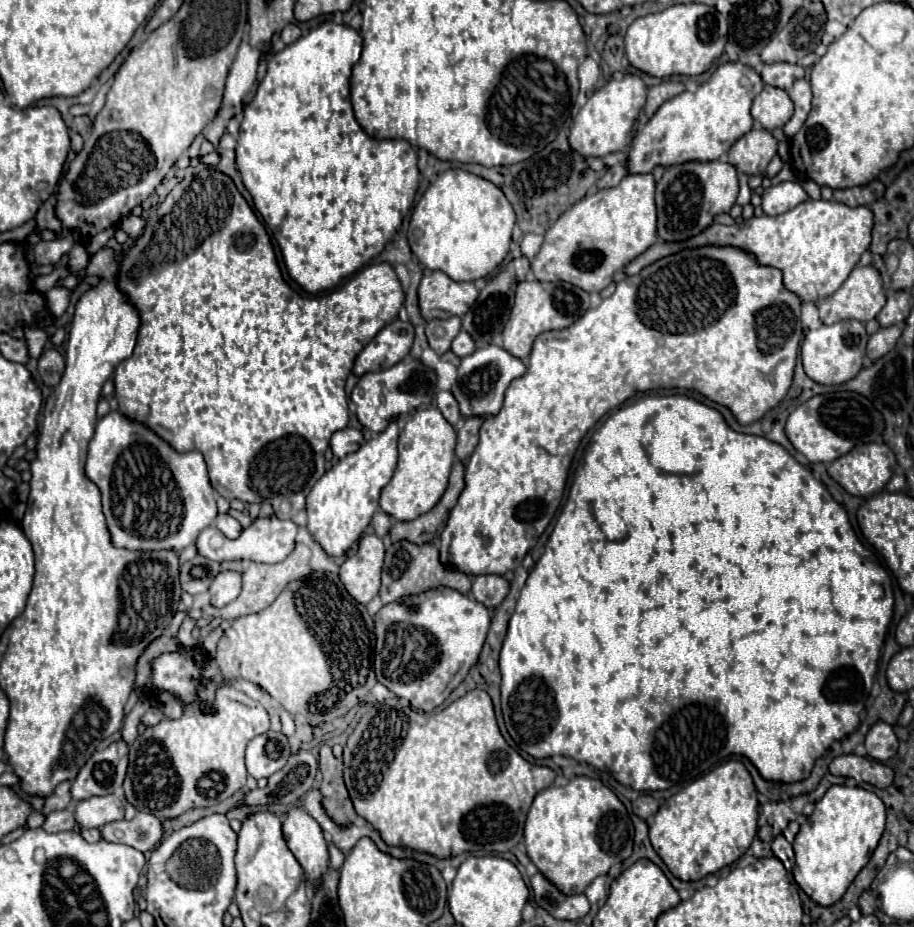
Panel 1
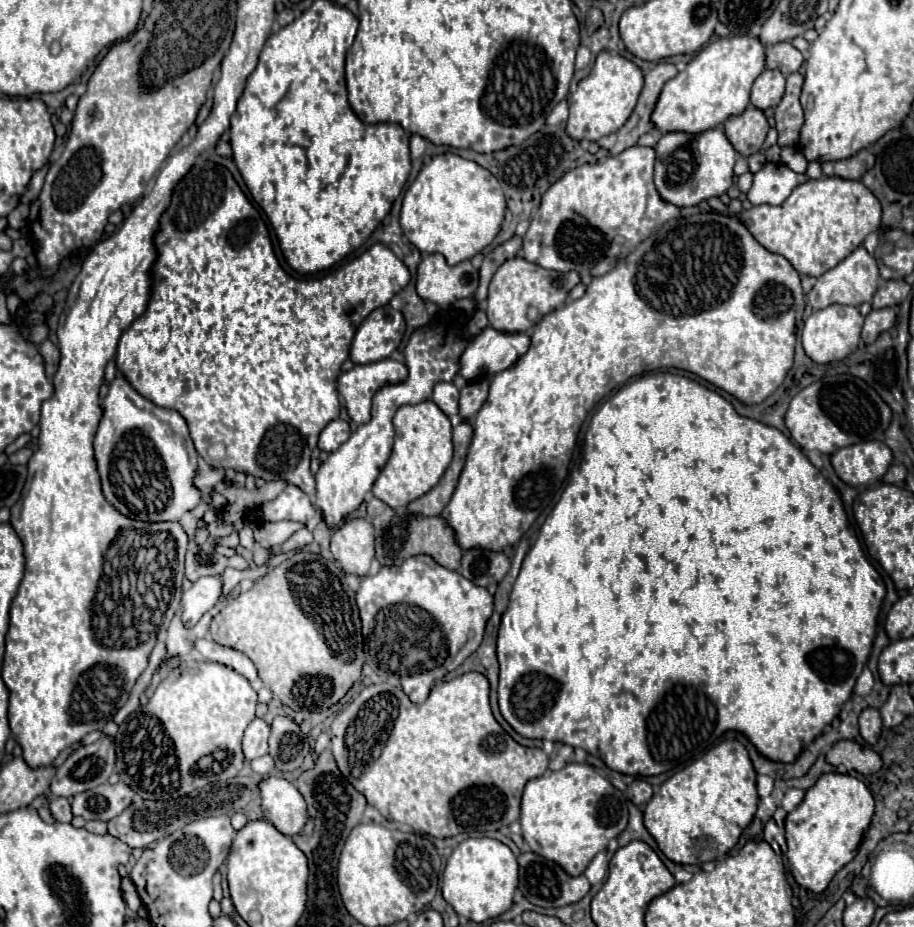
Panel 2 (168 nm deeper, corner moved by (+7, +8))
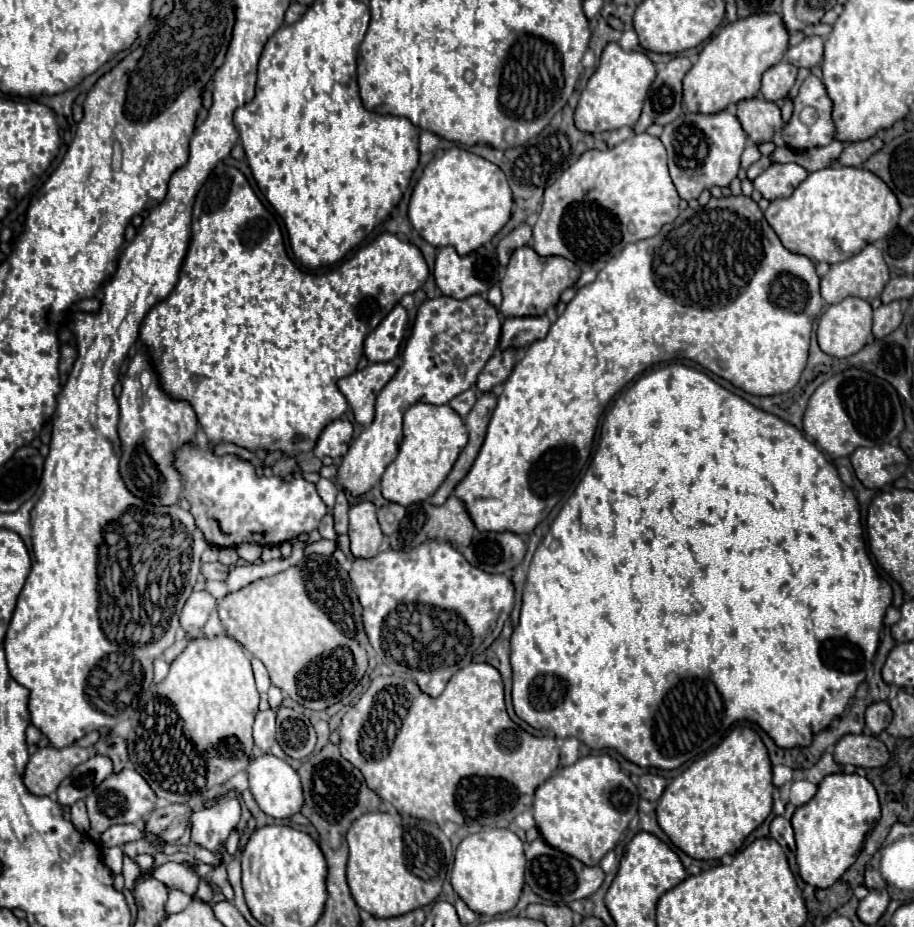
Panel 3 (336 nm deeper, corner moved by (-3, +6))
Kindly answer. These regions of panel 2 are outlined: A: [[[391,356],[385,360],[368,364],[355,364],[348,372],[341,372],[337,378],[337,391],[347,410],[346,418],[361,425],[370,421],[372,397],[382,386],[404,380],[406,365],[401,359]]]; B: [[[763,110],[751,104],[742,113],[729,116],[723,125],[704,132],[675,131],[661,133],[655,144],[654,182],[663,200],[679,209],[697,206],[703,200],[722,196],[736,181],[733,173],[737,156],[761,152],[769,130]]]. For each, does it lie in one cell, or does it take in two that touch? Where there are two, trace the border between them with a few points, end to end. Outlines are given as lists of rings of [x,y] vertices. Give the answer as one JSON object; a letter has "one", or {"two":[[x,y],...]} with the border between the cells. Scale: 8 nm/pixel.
{"A":"one","B":{"two":[[723,125],[725,136],[738,153]]}}

